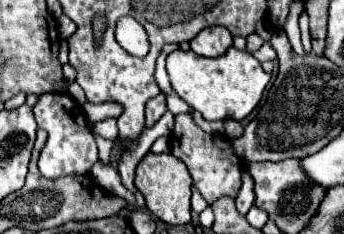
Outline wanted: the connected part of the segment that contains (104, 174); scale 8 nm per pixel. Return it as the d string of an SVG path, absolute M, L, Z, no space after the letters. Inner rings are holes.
M97 162L97 164L93 166L93 170L91 170L91 178L93 178L97 184L105 186L107 190L113 190L117 196L125 198L127 204L131 204L131 200L135 200L135 196L121 186L119 172L117 172L113 166L101 166L101 164Z

